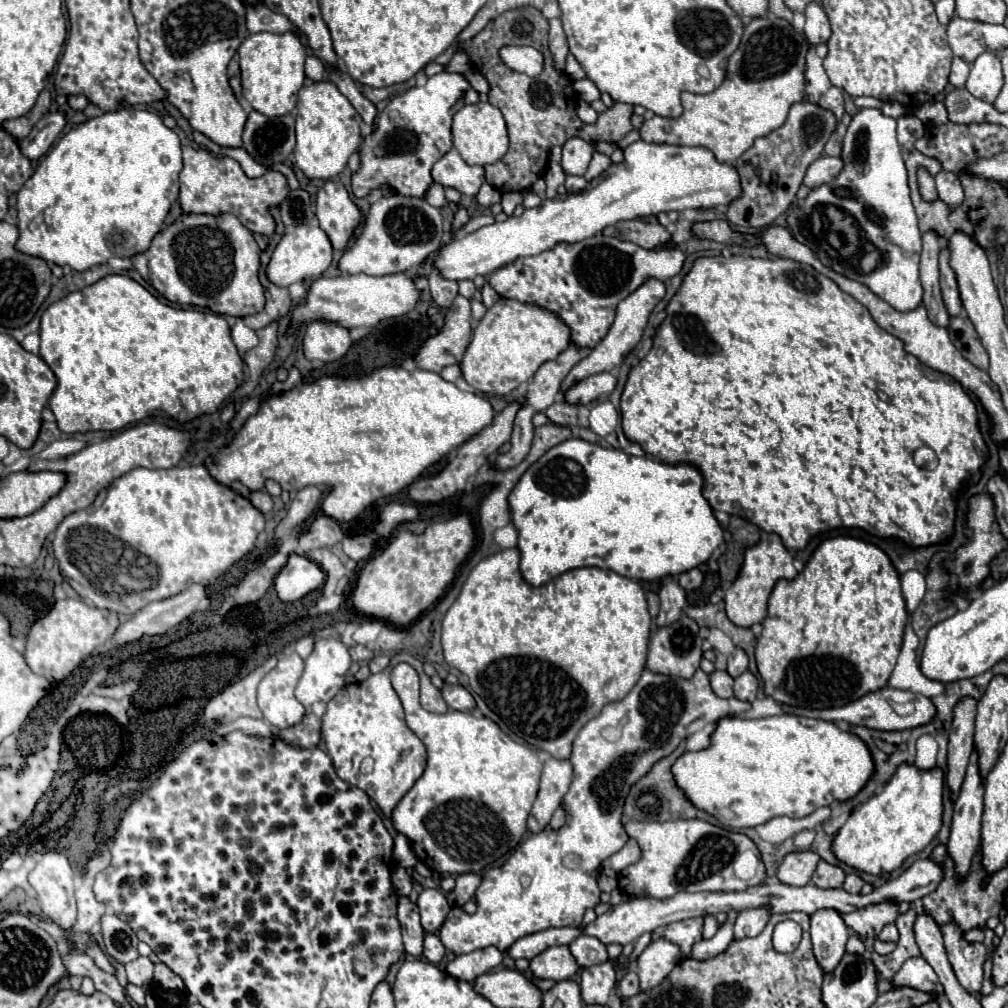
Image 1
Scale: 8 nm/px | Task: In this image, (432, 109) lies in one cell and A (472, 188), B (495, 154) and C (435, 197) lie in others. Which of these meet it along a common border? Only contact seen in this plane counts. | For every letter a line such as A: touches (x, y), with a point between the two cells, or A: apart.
A: touches (435, 163)
B: touches (451, 125)
C: touches (427, 189)

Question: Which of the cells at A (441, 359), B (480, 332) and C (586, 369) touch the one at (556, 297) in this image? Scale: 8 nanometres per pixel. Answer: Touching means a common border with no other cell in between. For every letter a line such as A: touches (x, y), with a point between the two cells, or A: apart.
A: apart
B: touches (545, 308)
C: touches (621, 300)

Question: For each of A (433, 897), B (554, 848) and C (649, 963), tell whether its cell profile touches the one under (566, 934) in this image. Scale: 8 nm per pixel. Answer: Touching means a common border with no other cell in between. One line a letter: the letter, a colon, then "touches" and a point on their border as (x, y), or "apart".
A: apart
B: touches (543, 930)
C: apart

